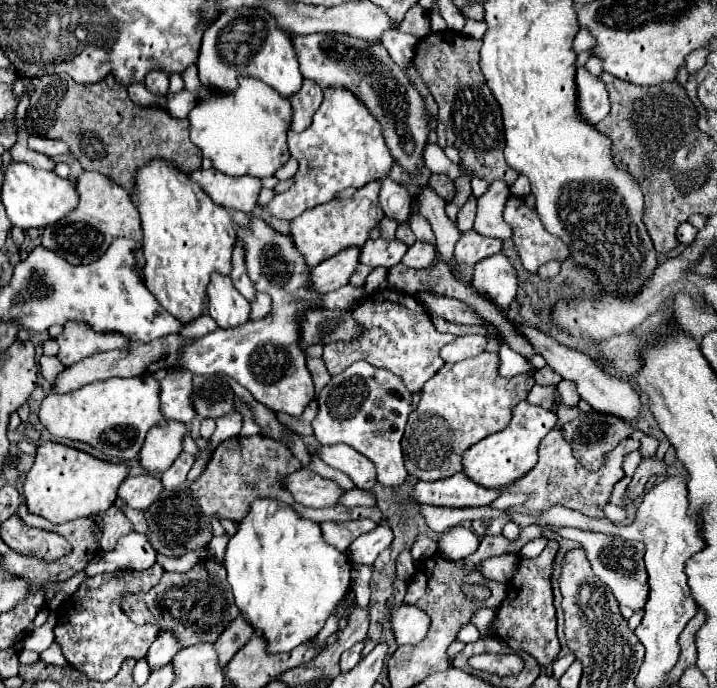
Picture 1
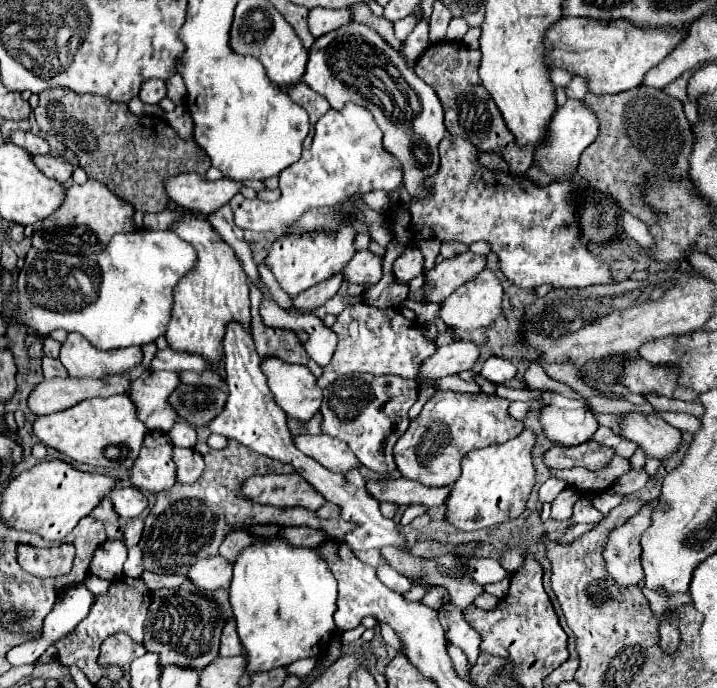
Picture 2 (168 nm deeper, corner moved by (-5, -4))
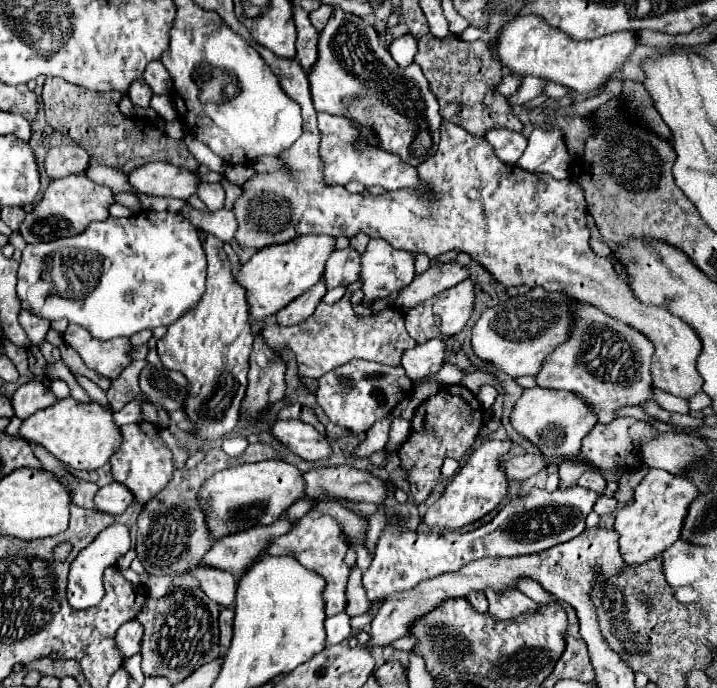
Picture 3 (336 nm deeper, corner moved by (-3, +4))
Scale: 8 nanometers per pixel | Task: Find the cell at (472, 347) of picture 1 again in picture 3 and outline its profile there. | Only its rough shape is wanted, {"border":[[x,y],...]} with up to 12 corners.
{"border":[[428,340],[402,354],[410,380],[436,374],[444,340]]}

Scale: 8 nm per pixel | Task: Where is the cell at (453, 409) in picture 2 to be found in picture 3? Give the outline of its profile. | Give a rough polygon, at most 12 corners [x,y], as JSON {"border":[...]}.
{"border":[[460,384],[424,400],[398,448],[422,504],[446,456],[460,460],[482,406]]}

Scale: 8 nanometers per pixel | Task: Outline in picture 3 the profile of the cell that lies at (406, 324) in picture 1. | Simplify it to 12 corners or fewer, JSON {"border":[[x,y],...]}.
{"border":[[350,294],[302,324],[260,324],[314,380],[354,358],[398,366],[416,346],[404,314],[352,312]]}

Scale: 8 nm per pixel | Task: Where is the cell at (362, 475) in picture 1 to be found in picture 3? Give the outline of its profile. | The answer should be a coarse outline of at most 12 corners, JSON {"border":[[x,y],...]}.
{"border":[[274,420],[272,438],[294,456],[330,454],[326,436],[300,420]]}

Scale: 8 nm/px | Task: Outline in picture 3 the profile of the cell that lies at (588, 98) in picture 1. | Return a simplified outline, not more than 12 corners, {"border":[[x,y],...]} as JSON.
{"border":[[534,128],[516,162],[526,172],[570,176],[570,156],[558,132]]}

